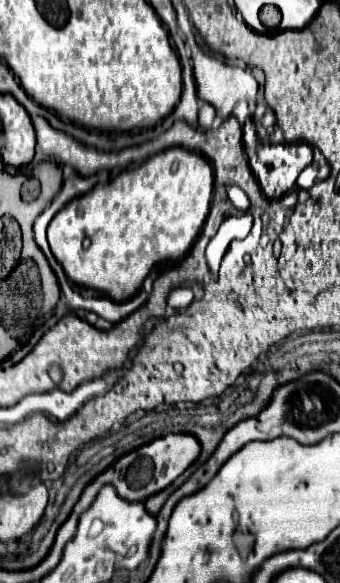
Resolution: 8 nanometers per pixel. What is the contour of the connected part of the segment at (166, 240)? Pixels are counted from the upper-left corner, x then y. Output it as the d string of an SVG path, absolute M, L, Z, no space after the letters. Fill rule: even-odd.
M170 148L64 206L48 226L50 250L70 282L126 302L156 264L180 262L188 254L208 216L212 184L214 174L206 158ZM84 238L90 240L88 250Z

